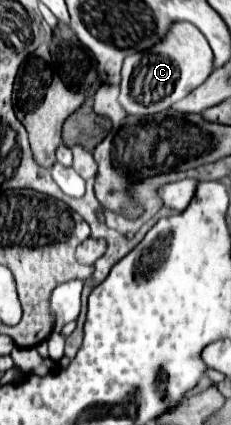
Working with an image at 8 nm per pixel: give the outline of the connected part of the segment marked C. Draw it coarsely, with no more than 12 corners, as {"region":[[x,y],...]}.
{"region":[[174,23],[126,57],[128,115],[170,109],[212,73],[206,37]]}

